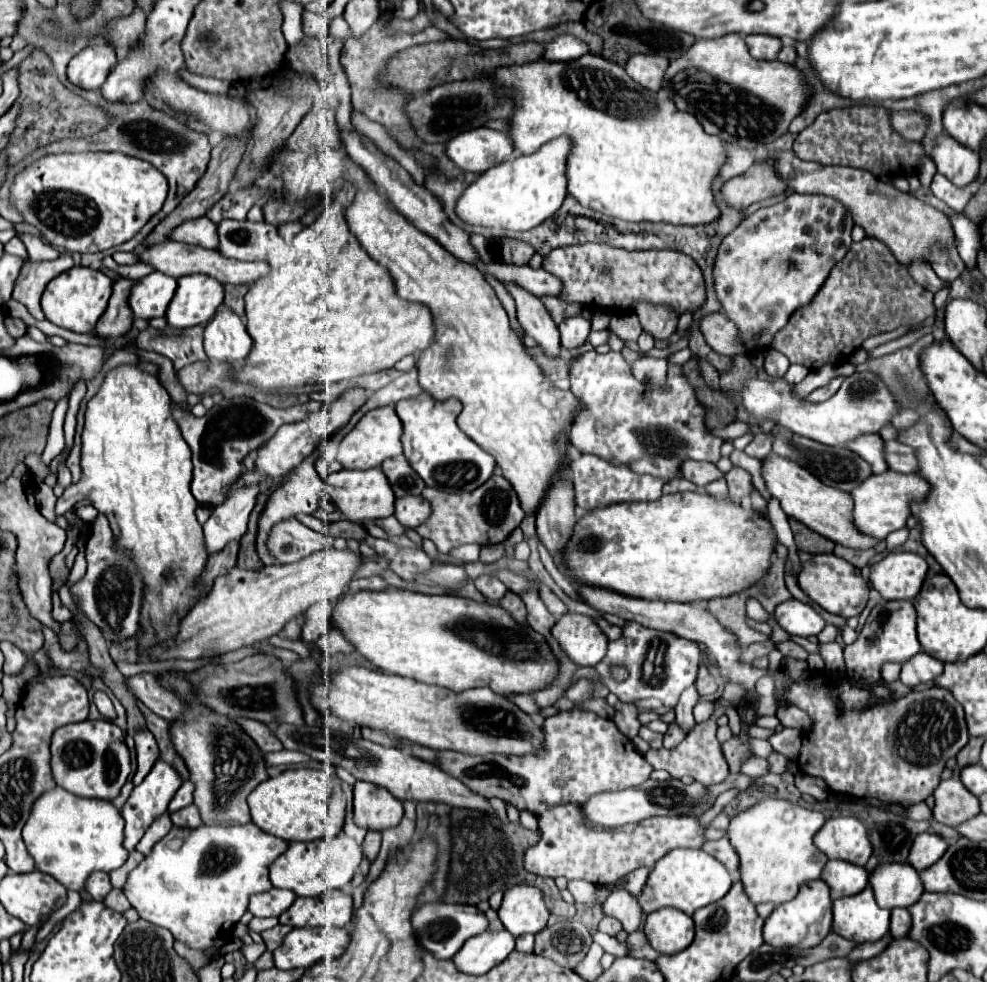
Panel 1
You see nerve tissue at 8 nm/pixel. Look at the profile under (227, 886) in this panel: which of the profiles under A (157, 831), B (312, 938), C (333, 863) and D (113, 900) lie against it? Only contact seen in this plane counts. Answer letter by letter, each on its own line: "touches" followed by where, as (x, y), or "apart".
A: touches (158, 840)
B: apart
C: touches (272, 863)
D: touches (127, 898)

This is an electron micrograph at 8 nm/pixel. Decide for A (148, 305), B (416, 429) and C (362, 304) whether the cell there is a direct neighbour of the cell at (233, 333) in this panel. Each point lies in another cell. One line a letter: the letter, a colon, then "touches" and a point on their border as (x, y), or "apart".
A: apart
B: apart
C: touches (251, 343)

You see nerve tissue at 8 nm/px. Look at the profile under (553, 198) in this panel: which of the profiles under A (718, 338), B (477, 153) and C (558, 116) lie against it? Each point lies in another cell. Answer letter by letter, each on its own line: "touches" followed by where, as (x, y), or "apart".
A: apart
B: touches (496, 164)
C: touches (565, 159)

